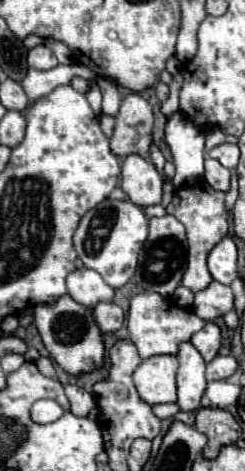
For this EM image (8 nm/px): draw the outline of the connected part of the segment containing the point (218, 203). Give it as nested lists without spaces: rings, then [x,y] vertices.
[[[197,183],[197,185],[185,185],[175,191],[173,201],[167,205],[167,213],[177,217],[185,229],[187,229],[187,239],[189,239],[189,265],[183,275],[183,285],[191,289],[193,293],[203,291],[205,287],[211,285],[213,277],[207,271],[207,255],[209,251],[227,235],[229,221],[227,221],[227,209],[225,209],[225,193],[215,191],[209,187],[209,183]]]

